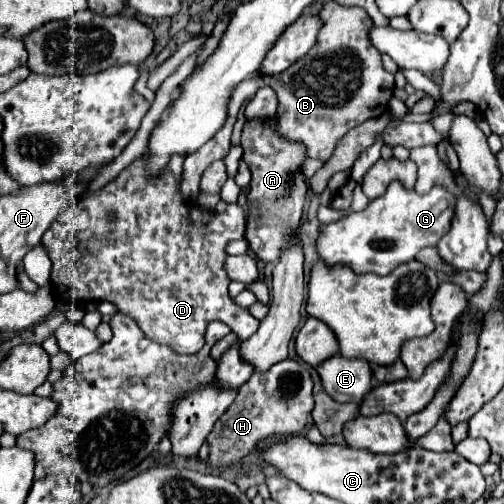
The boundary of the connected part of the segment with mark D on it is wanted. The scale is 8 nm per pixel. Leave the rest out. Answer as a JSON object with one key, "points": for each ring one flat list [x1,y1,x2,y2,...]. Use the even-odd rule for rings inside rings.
{"points":[[172,159,172,171,164,175,164,179,144,179,144,171,132,163,126,167,112,183,102,187,98,193,84,197,78,205,64,211,56,223,44,233,42,243,48,247,48,255,52,259,52,289,56,299,64,301,64,289,68,291,68,299,72,301,112,301,122,313,132,315,140,329,156,343,172,347,176,353,194,353,204,345,204,329,208,321,222,321,240,339,248,339,256,333,260,321,254,319,248,309,238,307,228,293,230,279,224,275,224,255,226,243,232,239,242,239,246,229,246,215,240,205,228,205,224,213,210,213,192,203,192,207,184,207,184,203,176,203,176,179,180,179,184,159],[108,207,116,207,116,215,120,215,120,223,116,227,104,227,104,215,108,215],[80,239,92,239,92,259,80,259,76,255,76,243]]}

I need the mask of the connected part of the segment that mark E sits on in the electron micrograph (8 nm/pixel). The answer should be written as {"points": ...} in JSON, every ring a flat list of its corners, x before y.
{"points":[[334,355,316,365,322,389,338,403,360,403,372,389,372,369,364,359,344,359]]}

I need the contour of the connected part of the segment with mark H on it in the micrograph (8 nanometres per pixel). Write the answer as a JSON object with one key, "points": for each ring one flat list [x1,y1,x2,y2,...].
{"points":[[284,359,270,367,268,371,254,371,248,383,240,387,234,403,216,421,212,433,208,435,210,455,208,463,212,467,230,467,240,463,268,437,290,437,300,435,312,413,312,377,302,363,294,359]]}

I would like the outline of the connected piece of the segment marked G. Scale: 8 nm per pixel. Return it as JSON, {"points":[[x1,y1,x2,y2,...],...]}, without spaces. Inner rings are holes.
{"points":[[392,181,386,193,366,205,358,213,348,213,340,221,326,225,316,241,320,259,330,265,344,263,356,273,388,275,400,263,408,263,424,247,436,247,440,237,448,233,456,197,440,185,430,193,418,195,414,189,404,189,400,181]]}

